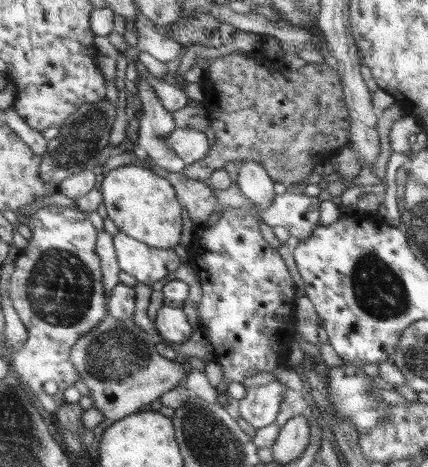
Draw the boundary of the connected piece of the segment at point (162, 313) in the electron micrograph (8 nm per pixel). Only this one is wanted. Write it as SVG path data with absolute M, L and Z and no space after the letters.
M168 305L158 310L154 323L165 340L176 344L187 342L194 330L181 308Z

